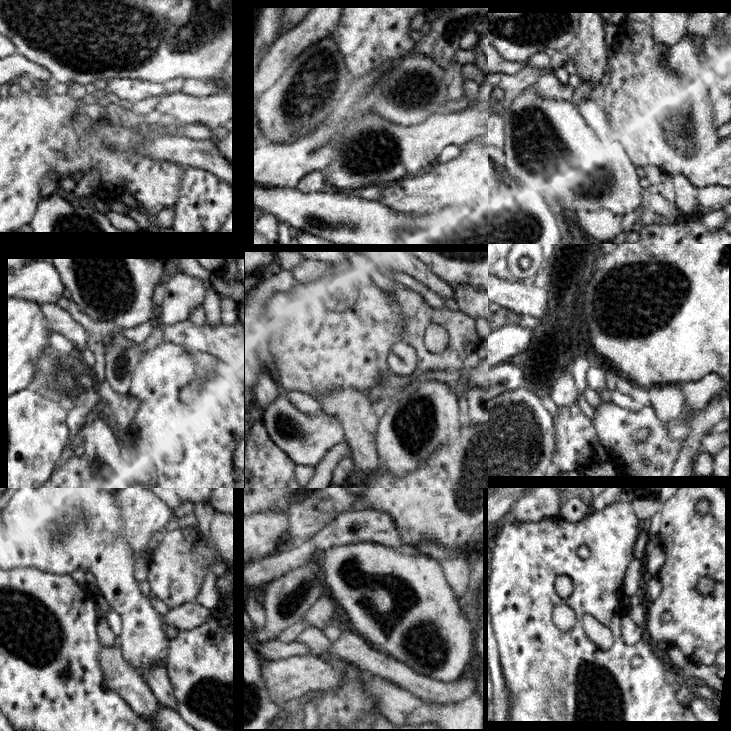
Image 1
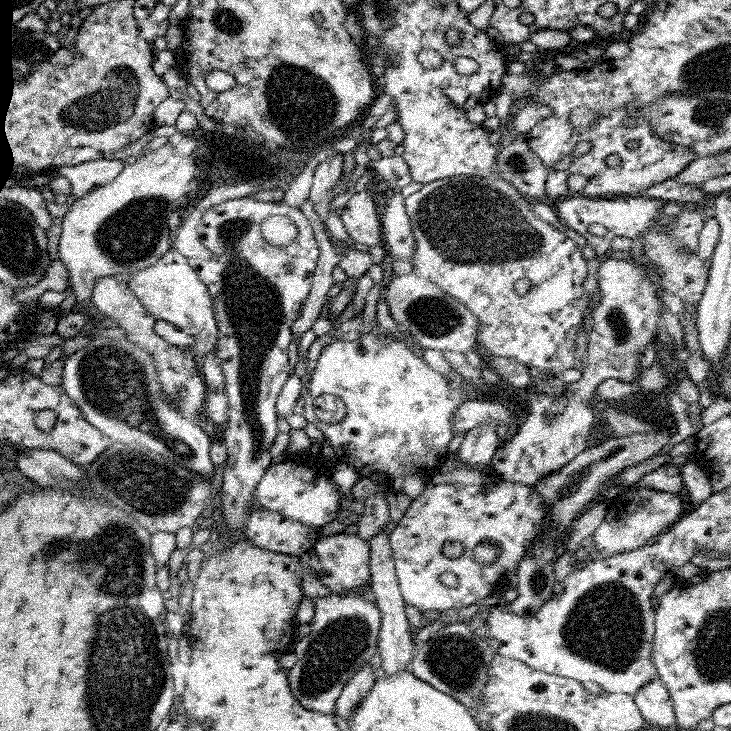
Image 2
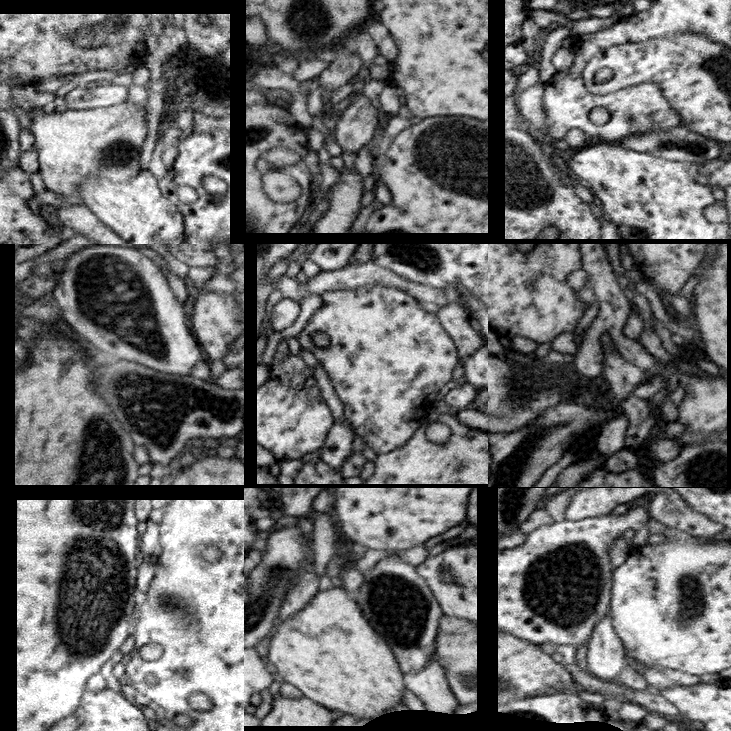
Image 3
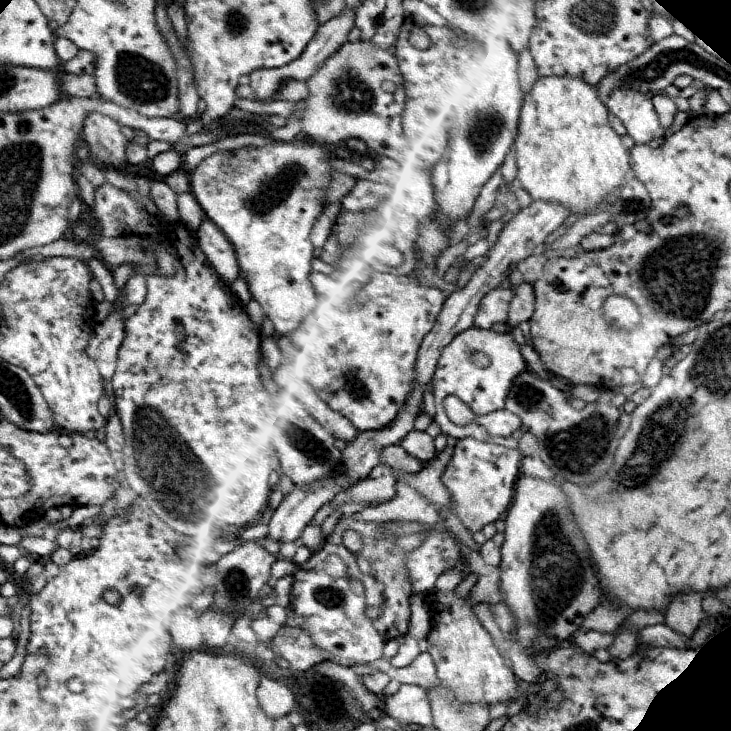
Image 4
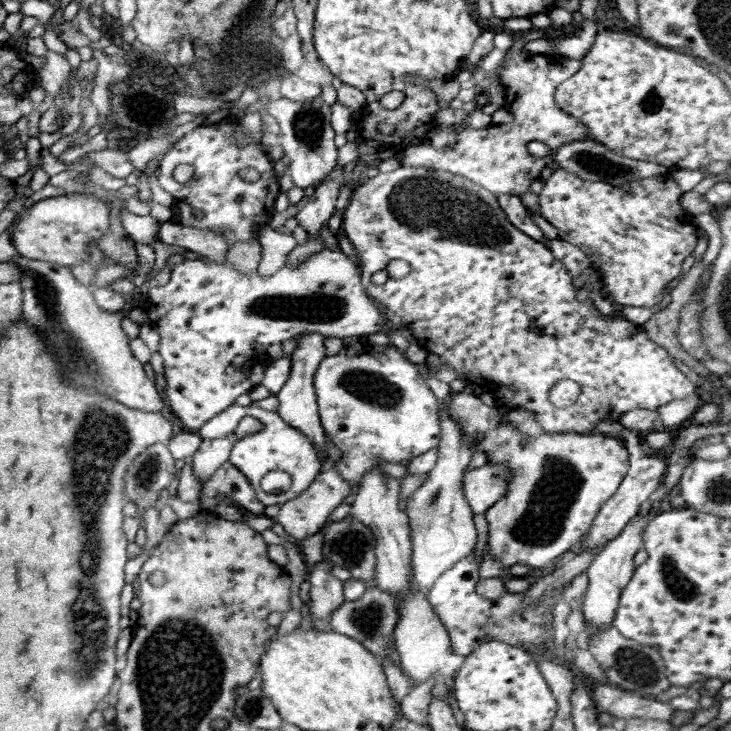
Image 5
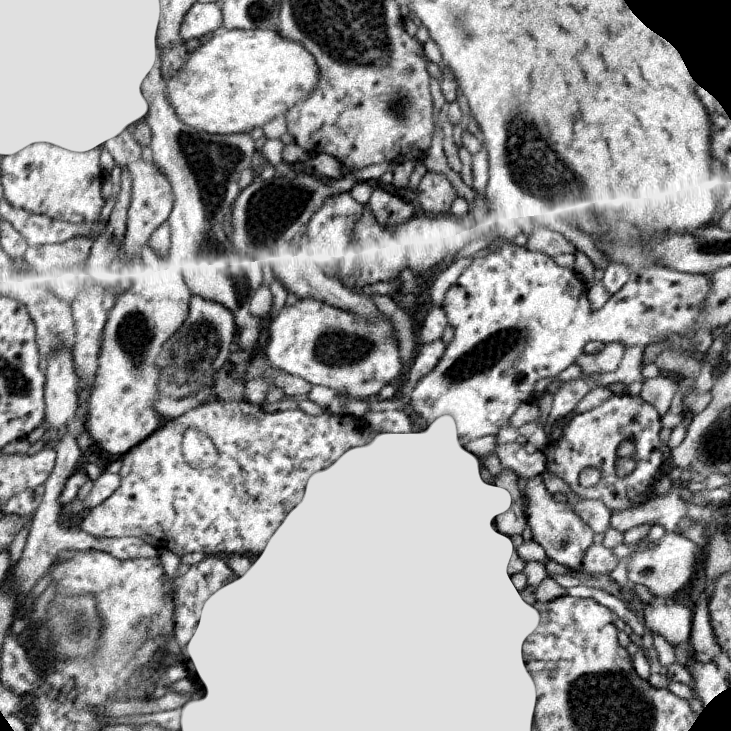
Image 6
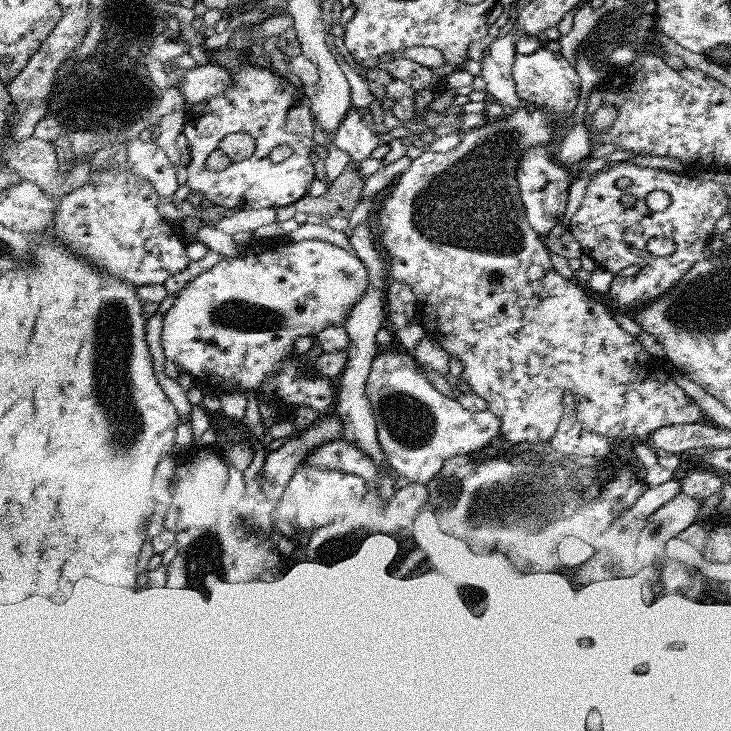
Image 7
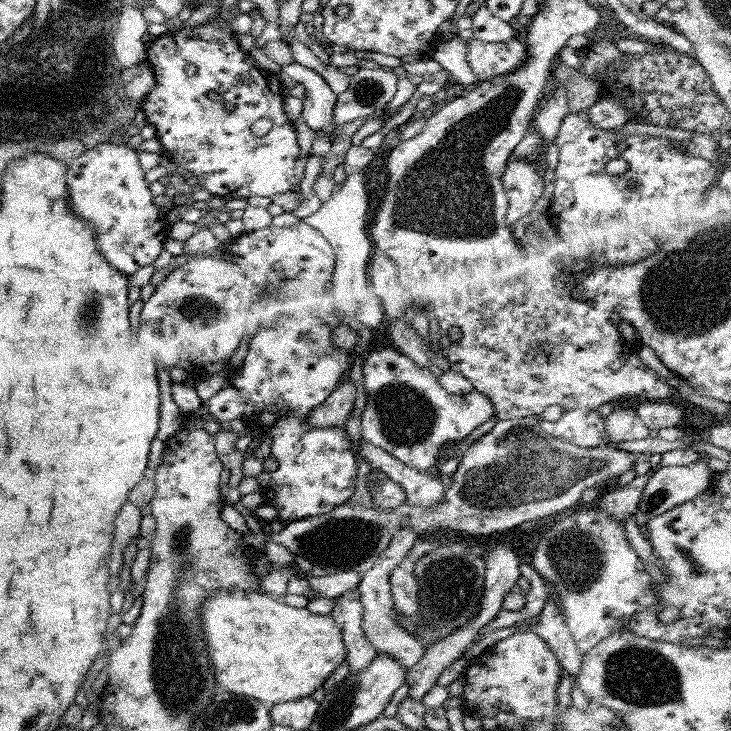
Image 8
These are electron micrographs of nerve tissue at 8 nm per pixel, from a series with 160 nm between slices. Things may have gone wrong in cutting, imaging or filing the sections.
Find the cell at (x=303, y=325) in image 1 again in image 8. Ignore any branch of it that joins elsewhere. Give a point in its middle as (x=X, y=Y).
(x=407, y=414)

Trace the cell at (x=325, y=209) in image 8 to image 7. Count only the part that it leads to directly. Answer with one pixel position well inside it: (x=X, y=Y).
(x=368, y=316)

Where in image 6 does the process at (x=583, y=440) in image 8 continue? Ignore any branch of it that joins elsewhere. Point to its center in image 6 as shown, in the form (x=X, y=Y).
(x=199, y=451)

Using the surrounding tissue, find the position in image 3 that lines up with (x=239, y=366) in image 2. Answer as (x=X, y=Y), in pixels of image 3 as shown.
(x=235, y=291)

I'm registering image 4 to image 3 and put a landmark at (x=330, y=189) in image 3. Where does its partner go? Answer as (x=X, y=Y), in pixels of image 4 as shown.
(x=314, y=510)

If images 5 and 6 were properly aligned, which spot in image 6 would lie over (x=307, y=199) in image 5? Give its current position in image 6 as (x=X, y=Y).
(x=516, y=467)

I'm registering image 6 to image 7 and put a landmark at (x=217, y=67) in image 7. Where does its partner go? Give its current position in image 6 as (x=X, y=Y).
(x=689, y=516)

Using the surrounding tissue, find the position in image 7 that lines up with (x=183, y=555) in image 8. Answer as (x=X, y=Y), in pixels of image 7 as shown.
(x=202, y=565)

